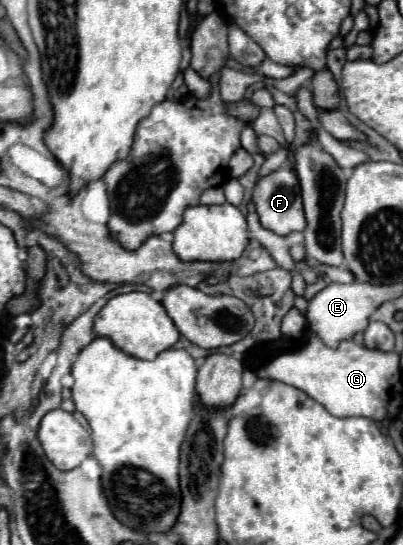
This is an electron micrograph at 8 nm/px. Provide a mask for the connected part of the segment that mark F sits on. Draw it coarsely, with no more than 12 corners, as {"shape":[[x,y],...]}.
{"shape":[[278,169],[254,185],[262,227],[304,231],[296,173]]}

